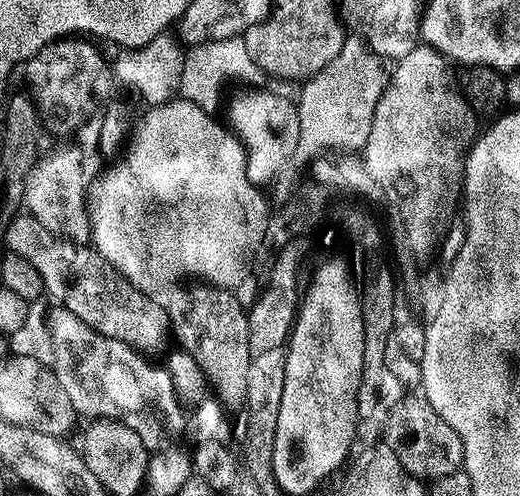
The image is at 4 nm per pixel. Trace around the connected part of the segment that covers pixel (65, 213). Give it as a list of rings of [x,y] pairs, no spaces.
[[[78,146],[64,148],[50,158],[39,159],[26,177],[24,208],[36,221],[46,226],[52,234],[77,245],[89,245],[90,209],[86,206],[88,175],[82,161],[83,149]]]

